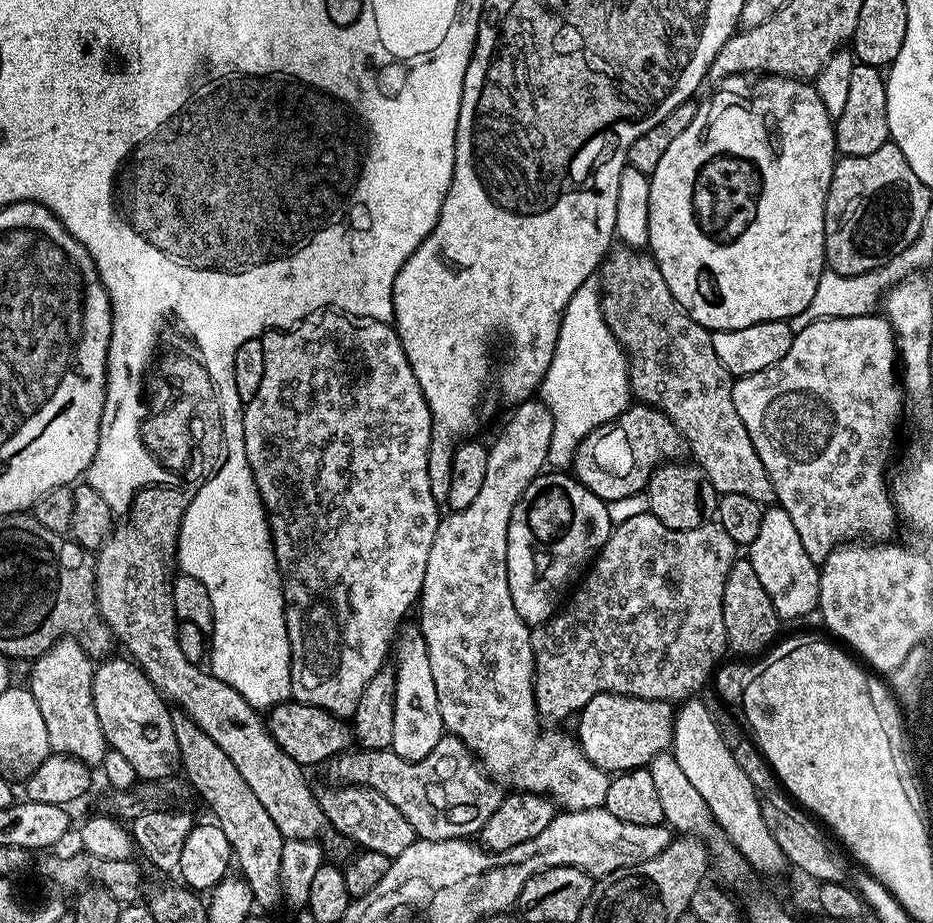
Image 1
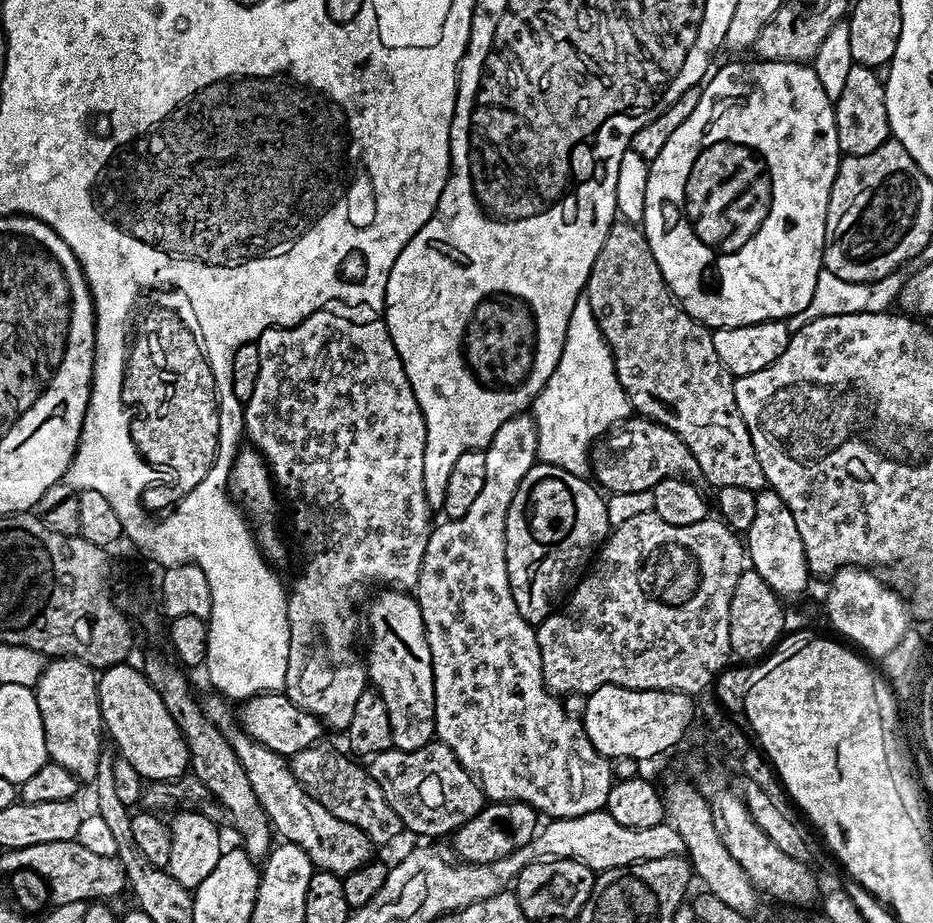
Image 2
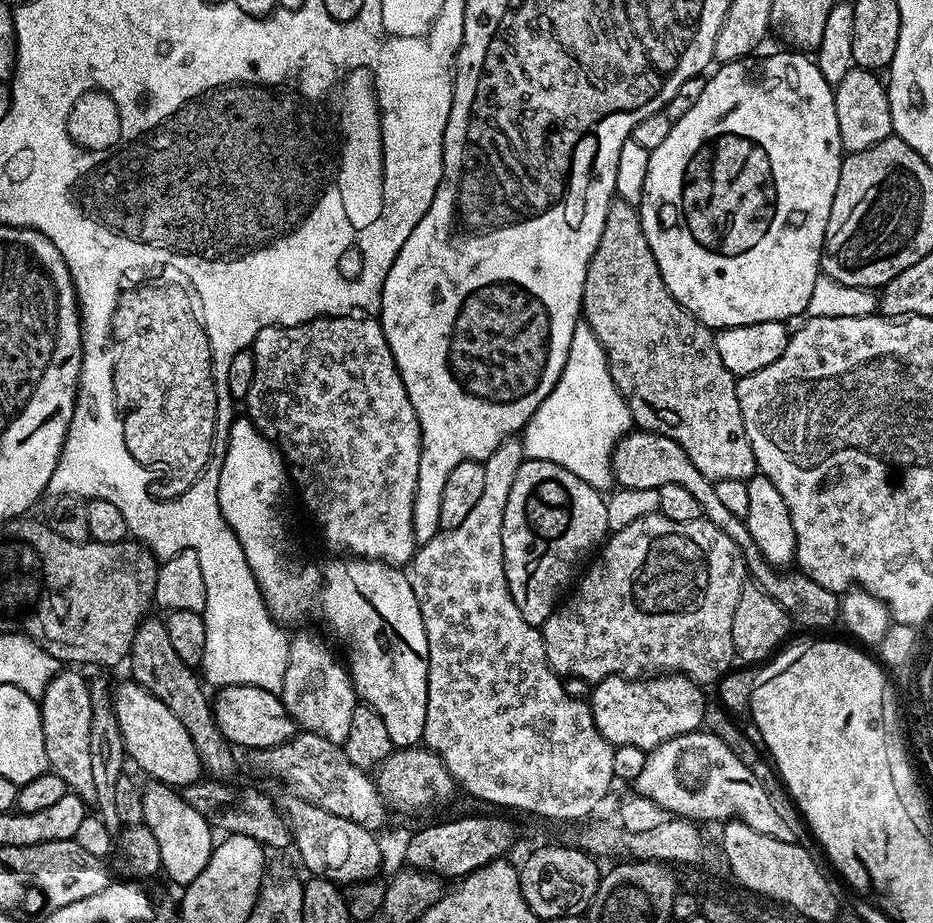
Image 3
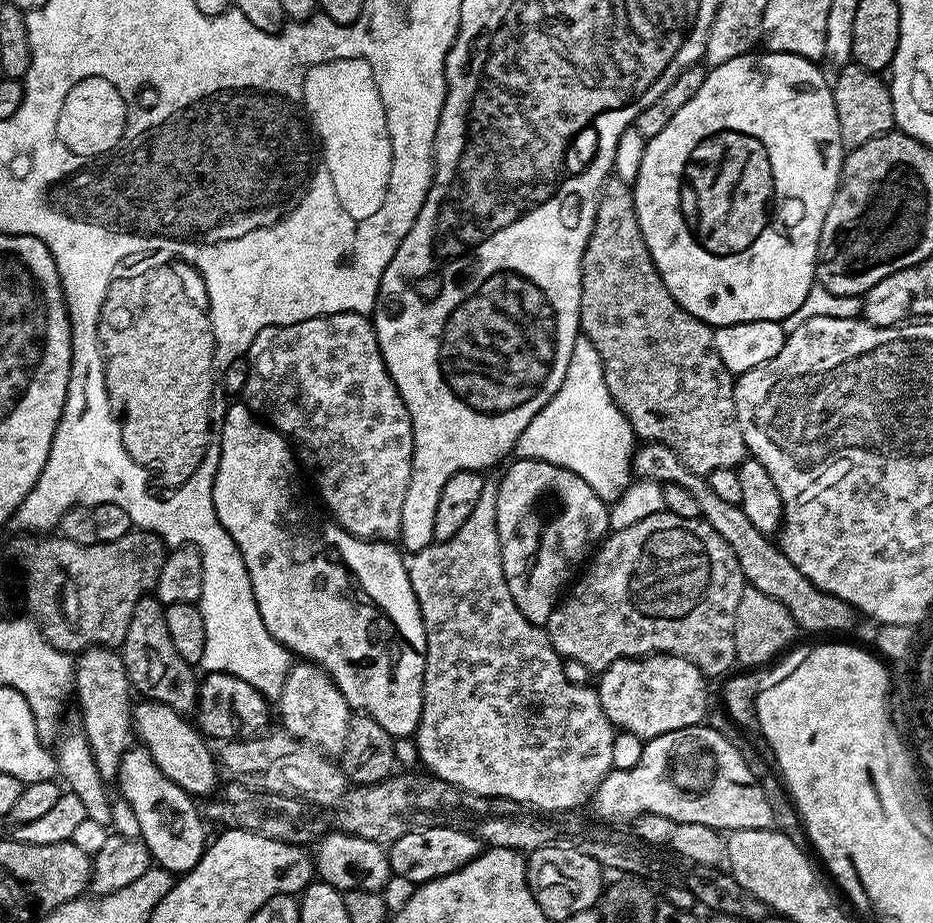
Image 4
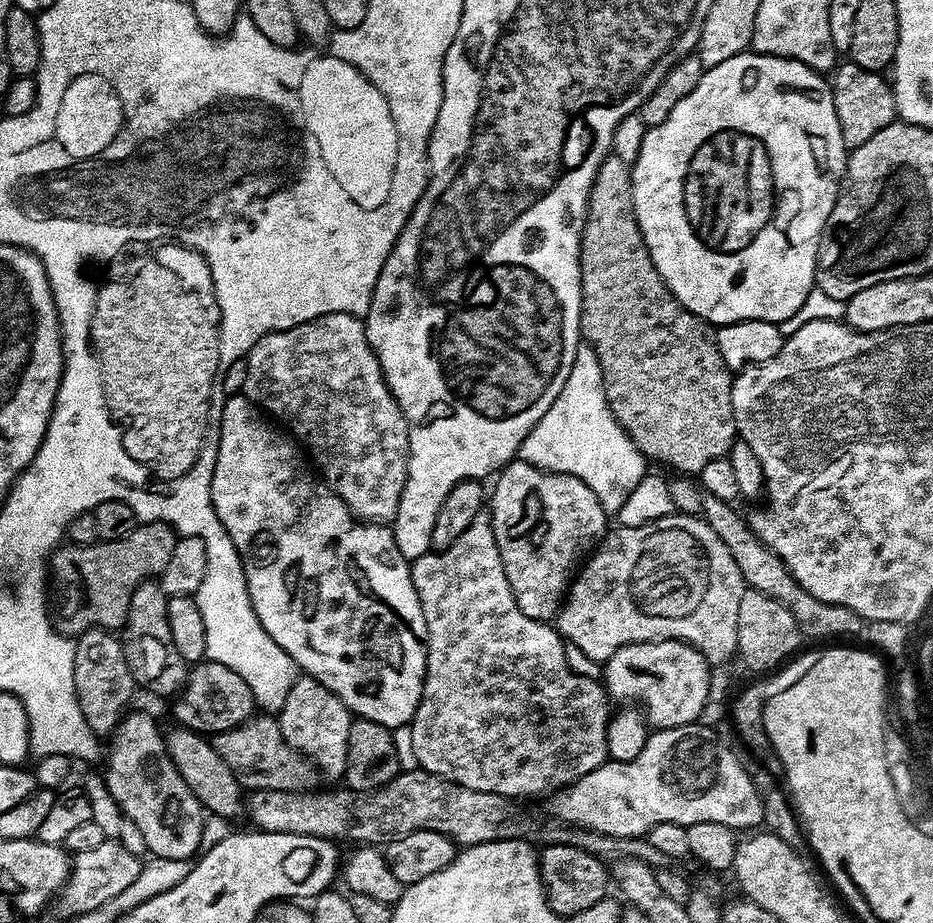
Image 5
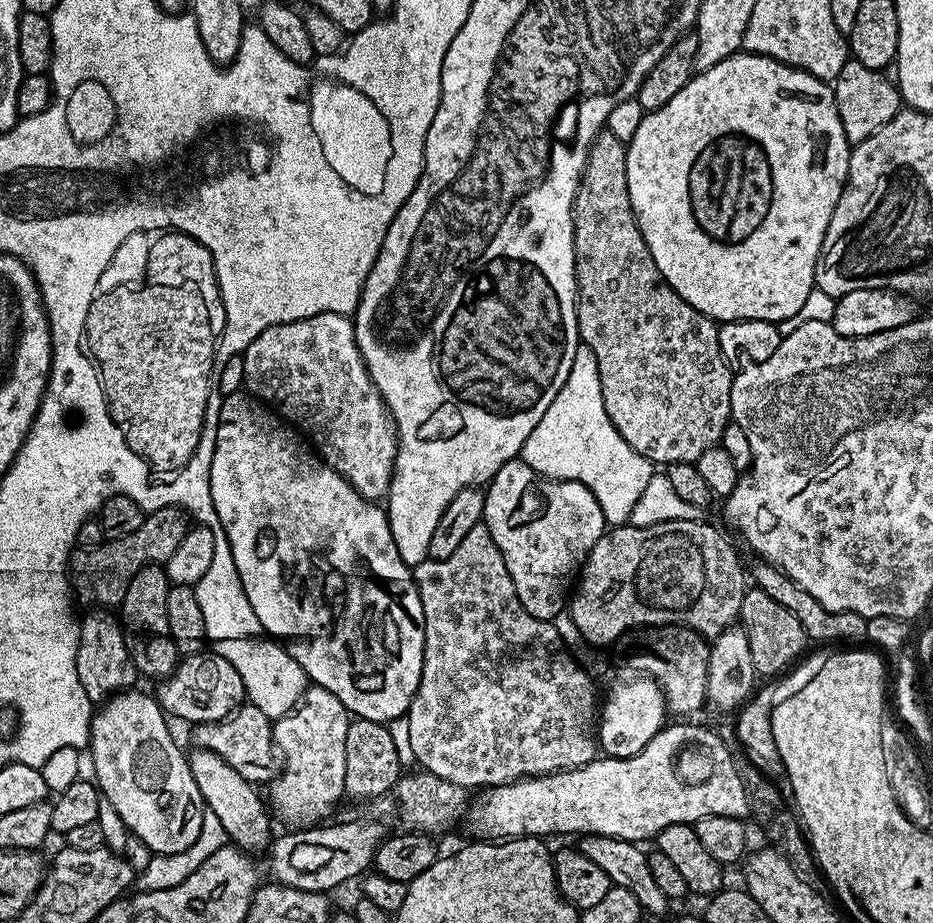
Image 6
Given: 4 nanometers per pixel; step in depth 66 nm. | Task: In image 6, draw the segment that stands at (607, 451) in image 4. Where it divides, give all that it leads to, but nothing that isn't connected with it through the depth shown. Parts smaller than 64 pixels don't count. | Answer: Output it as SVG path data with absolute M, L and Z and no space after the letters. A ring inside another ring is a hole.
M582 342L576 347L574 363L570 365L570 374L566 374L562 390L554 394L554 402L546 406L546 414L542 414L542 418L538 418L538 426L530 430L530 438L526 438L522 458L539 476L549 476L551 480L573 480L586 485L594 498L598 498L598 506L602 506L604 522L608 526L624 526L629 523L631 511L654 473L652 461L634 451L622 438L622 434L614 430L614 422L610 422L606 406L602 402L598 358L594 358L594 350L590 350L590 346Z

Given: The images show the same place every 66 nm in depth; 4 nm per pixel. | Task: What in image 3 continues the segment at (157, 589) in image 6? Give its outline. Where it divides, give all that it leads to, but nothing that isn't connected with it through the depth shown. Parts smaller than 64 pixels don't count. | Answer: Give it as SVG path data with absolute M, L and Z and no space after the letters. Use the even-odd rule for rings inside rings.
M145 618L141 620L138 630L134 634L134 642L130 653L131 679L141 684L150 694L154 694L154 698L158 698L158 702L162 702L166 706L166 710L170 710L170 714L174 714L174 718L178 718L178 722L182 722L182 726L186 726L186 734L190 734L190 738L194 742L194 750L198 750L201 769L209 777L223 782L227 781L232 778L228 776L232 776L236 772L235 754L237 755L237 753L234 751L233 745L229 744L228 739L218 730L216 719L212 713L212 700L210 696L203 692L205 689L202 687L201 677L197 675L193 668L186 666L186 662L182 662L182 658L178 658L173 644L170 643L170 637L166 634L163 619L152 619Z

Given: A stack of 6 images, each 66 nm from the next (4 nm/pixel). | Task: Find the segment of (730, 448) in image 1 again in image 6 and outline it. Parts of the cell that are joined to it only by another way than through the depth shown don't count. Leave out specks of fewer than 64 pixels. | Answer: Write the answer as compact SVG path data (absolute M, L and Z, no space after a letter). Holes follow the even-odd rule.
M607 130L600 133L588 152L588 161L584 167L584 173L580 179L580 185L574 198L572 207L572 221L574 222L574 254L576 255L576 325L580 331L582 343L594 350L594 358L598 358L598 378L602 382L602 402L606 406L606 414L610 422L614 422L614 430L622 434L622 438L634 451L642 454L653 465L667 466L686 462L695 464L707 450L715 448L720 443L726 426L732 420L732 378L734 375L729 361L724 359L720 349L720 330L717 321L711 320L706 314L702 314L690 302L686 302L672 289L670 282L662 278L662 270L654 262L650 250L646 246L646 238L642 238L642 230L636 221L634 210L630 206L630 190L626 186L626 144L625 141L614 138Z

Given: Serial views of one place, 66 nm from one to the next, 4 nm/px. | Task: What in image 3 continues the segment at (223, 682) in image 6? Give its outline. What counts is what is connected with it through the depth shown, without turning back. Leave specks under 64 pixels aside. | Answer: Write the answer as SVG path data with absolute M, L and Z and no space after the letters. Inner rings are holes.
M226 686L215 693L212 713L218 730L237 749L273 748L282 746L297 735L298 725L284 708L277 693L258 686ZM240 747L240 748L239 748Z

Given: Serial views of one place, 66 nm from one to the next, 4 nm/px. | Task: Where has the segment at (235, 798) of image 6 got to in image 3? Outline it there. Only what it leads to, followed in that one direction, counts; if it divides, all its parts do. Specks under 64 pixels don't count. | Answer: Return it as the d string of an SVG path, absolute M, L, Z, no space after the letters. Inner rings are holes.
M131 678L125 680L125 684L118 685L112 692L112 709L116 712L118 726L122 730L128 760L136 763L146 775L152 776L148 778L177 790L184 789L188 784L201 779L202 769L198 750L194 750L194 742L190 738L190 734L186 734L186 726L182 726L182 722L178 722L178 718L174 718L174 714L170 714L170 710L166 710L166 706L162 702L158 702L158 698L154 698L154 694L147 692L141 684Z

